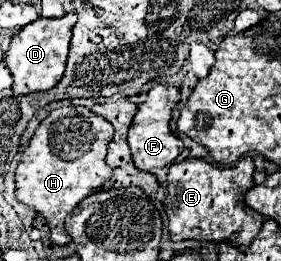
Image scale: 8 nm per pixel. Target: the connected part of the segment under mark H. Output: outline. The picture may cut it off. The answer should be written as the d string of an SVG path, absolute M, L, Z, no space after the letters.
M78 105L54 109L36 129L22 161L16 169L16 197L44 215L52 241L68 245L70 235L64 231L64 219L88 195L96 193L110 177L106 165L106 149L112 141L114 127L94 111Z

